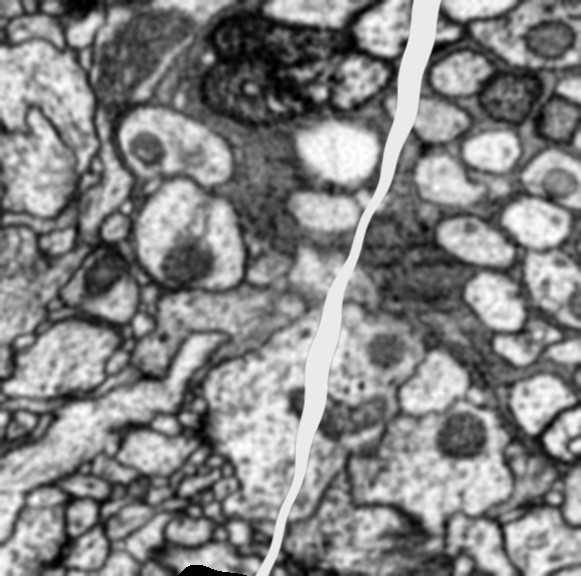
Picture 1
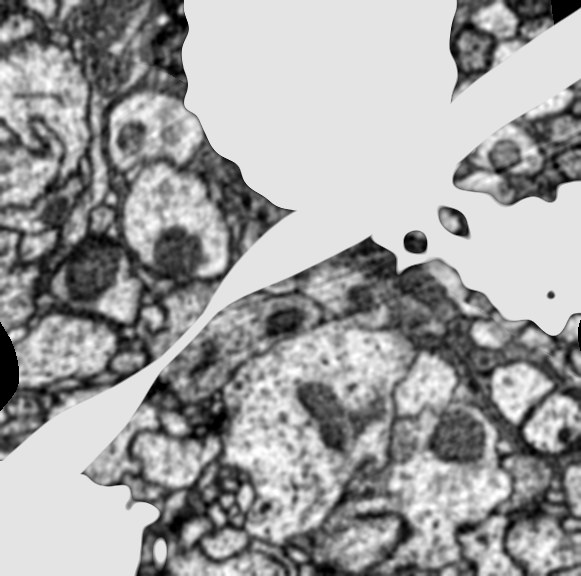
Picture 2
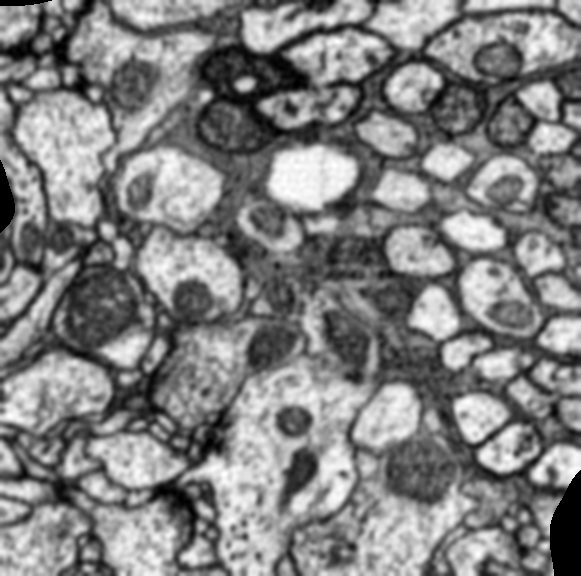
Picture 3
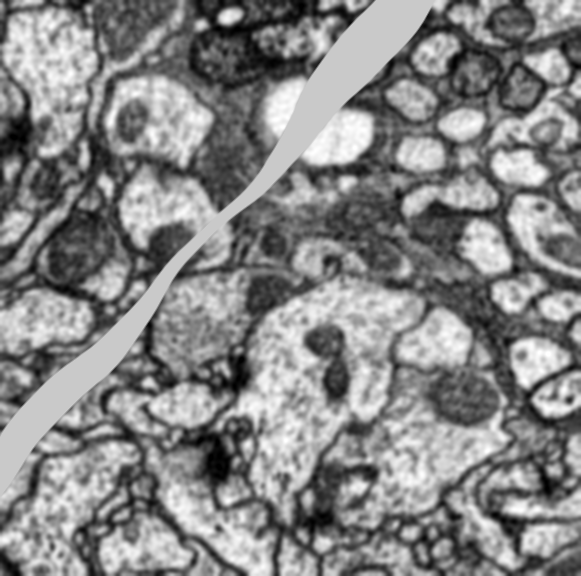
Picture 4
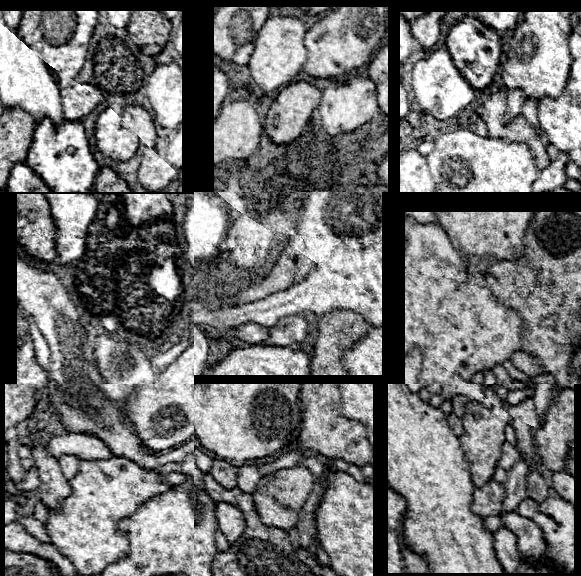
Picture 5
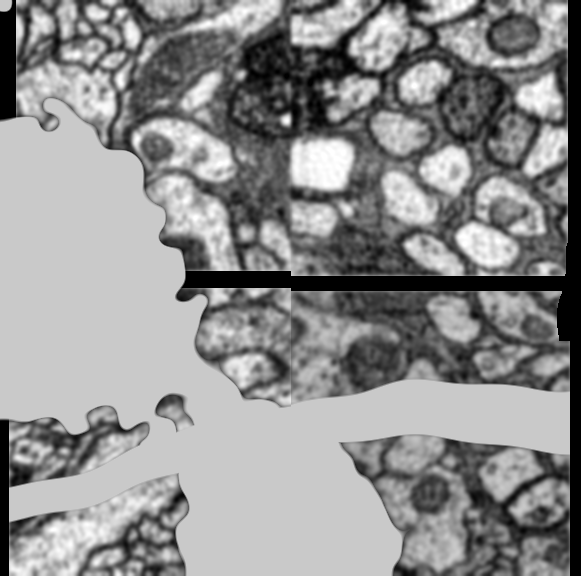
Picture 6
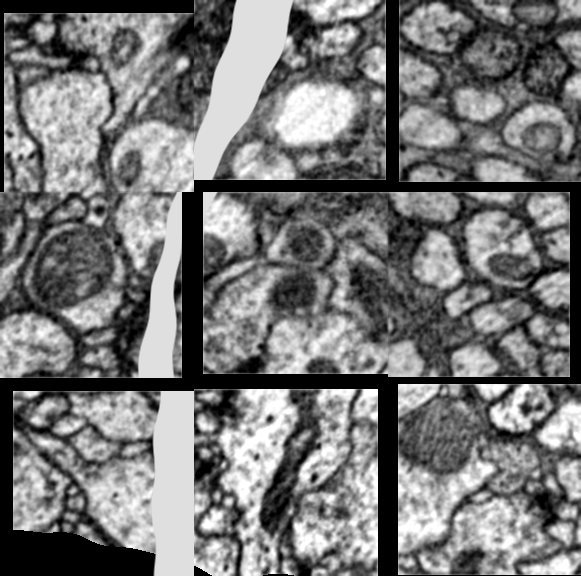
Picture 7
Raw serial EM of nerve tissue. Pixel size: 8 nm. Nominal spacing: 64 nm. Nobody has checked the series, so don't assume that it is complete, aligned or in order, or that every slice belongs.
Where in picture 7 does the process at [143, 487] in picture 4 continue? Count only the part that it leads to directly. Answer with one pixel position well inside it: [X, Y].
[76, 504]

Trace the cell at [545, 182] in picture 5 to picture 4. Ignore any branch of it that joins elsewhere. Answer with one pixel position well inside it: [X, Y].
[475, 530]

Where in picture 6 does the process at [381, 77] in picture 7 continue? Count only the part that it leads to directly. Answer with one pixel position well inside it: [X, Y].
[401, 135]

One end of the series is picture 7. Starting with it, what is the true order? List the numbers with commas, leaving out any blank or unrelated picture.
7, 3, 4, 2, 1, 6, 5

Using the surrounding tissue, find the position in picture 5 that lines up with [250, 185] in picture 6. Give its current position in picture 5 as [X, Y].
[213, 321]

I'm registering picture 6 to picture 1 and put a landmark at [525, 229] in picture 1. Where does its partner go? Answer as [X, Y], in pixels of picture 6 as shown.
[469, 245]

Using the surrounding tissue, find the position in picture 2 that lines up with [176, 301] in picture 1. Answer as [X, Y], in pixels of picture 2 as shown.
[174, 293]

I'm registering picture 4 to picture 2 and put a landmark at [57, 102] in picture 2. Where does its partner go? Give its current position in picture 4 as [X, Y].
[62, 57]

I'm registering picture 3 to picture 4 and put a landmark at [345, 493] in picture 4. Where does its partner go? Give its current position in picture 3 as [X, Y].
[322, 565]

